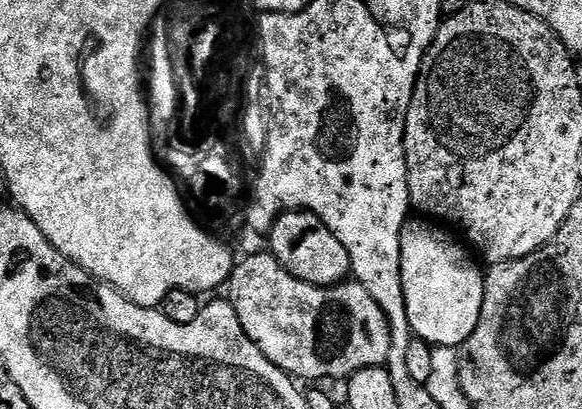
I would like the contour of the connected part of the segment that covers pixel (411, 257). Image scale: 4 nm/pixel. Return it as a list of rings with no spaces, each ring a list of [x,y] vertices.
[[[425,220],[413,221],[406,221],[401,230],[401,279],[407,320],[414,335],[430,346],[460,348],[475,332],[475,324],[479,324],[485,274],[469,259],[470,251],[452,233]]]

